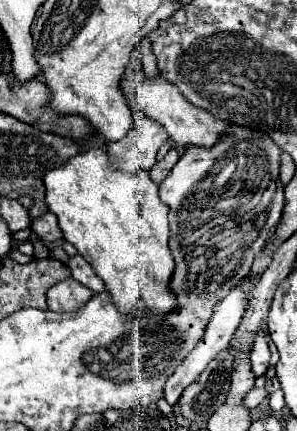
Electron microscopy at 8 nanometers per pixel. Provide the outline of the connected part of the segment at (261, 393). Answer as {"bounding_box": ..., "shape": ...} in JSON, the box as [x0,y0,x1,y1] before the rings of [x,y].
{"bounding_box":[243,387,269,409],"shape":[[[255,387],[255,389],[251,389],[249,395],[243,399],[243,405],[245,405],[247,409],[255,409],[259,403],[265,401],[267,395],[269,395],[269,393],[267,393],[265,389],[257,389],[257,387]]]}

